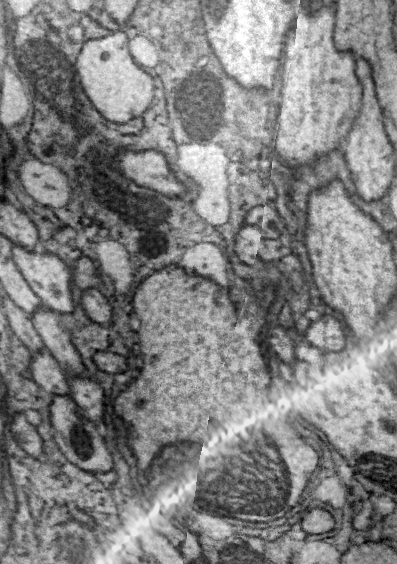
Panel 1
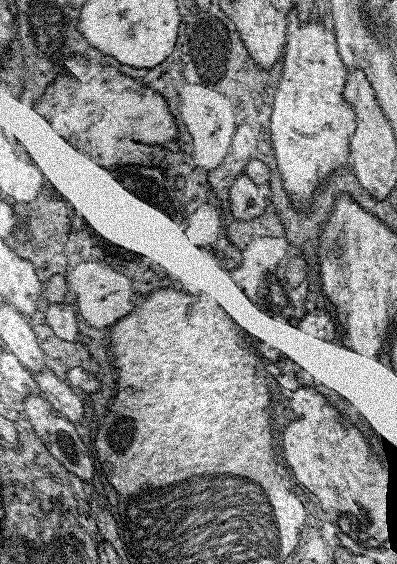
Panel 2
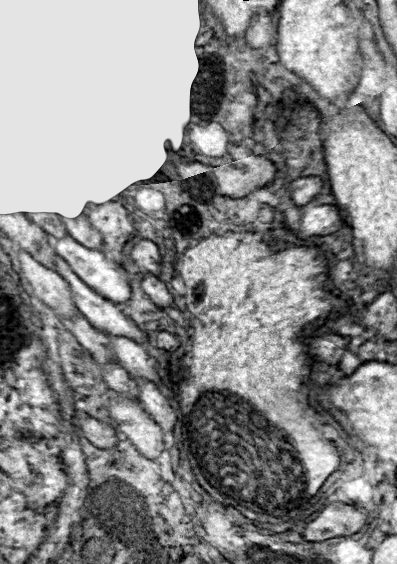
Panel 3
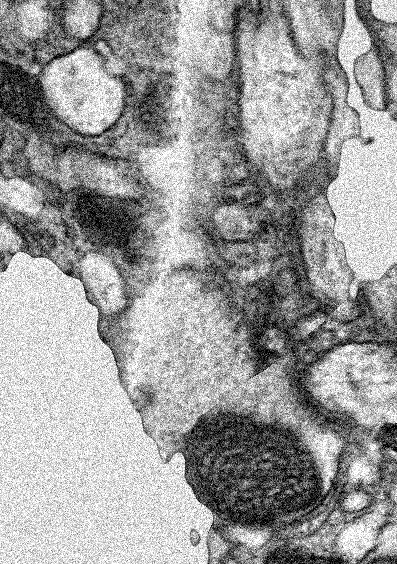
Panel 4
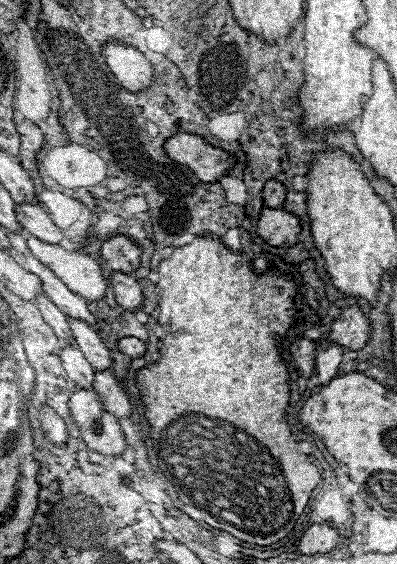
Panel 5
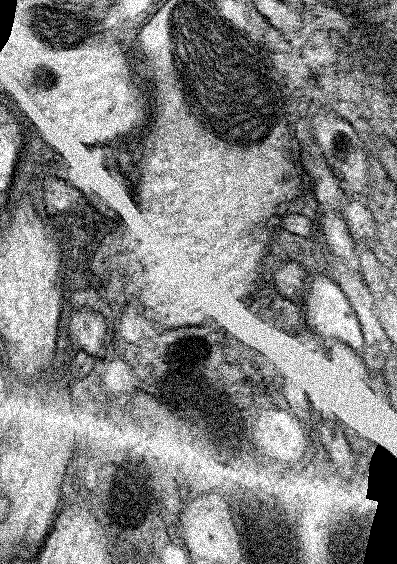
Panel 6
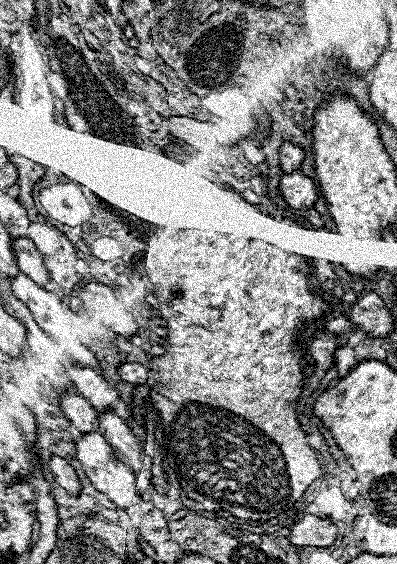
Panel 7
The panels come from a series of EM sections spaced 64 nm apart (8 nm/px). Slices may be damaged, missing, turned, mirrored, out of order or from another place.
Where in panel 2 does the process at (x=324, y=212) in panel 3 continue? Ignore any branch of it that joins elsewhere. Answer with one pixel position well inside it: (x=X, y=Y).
(x=246, y=204)

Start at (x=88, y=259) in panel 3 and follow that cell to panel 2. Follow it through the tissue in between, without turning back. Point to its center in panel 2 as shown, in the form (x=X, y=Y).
(x=17, y=282)

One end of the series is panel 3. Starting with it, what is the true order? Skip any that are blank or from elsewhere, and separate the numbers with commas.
3, 7, 5, 6, 1, 4, 2

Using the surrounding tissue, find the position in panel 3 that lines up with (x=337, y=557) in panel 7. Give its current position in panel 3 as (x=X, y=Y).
(x=361, y=544)

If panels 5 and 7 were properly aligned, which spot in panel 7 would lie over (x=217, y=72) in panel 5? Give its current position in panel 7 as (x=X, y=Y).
(x=204, y=61)

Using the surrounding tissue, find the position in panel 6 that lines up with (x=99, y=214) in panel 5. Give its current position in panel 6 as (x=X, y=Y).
(x=267, y=375)

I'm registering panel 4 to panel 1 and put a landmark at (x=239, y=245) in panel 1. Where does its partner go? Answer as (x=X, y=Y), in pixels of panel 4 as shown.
(x=231, y=222)

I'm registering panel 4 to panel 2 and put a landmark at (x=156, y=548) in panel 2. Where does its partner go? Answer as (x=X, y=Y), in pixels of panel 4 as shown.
(x=221, y=484)

